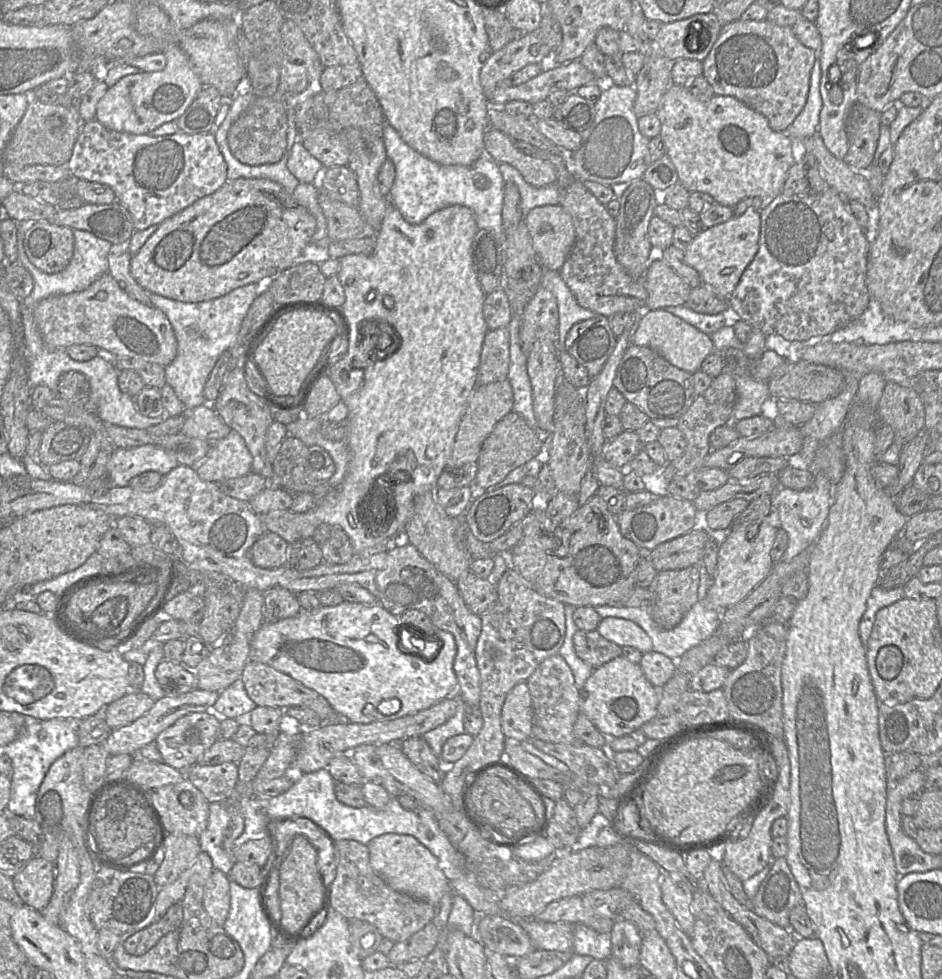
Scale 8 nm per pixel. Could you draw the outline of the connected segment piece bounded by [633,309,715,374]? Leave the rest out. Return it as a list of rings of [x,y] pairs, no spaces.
[[[666,310],[643,311],[633,344],[655,350],[673,366],[692,374],[699,371],[703,360],[715,351],[709,335]]]

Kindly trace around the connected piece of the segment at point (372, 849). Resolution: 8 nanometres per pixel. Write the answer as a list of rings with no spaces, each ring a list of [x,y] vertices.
[[[387,833],[367,844],[370,864],[377,875],[394,891],[410,895],[436,906],[451,891],[447,877],[438,866],[438,859],[415,837]]]

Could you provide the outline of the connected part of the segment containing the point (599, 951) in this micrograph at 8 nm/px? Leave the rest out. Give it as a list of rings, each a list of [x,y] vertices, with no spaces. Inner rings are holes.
[[[583,924],[573,925],[574,953],[592,957],[594,960],[606,961],[611,956],[610,933],[599,933]]]

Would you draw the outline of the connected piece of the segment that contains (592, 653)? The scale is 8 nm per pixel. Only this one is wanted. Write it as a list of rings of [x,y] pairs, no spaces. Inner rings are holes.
[[[579,630],[573,636],[576,655],[593,669],[622,655],[622,648],[608,641],[597,630]]]

